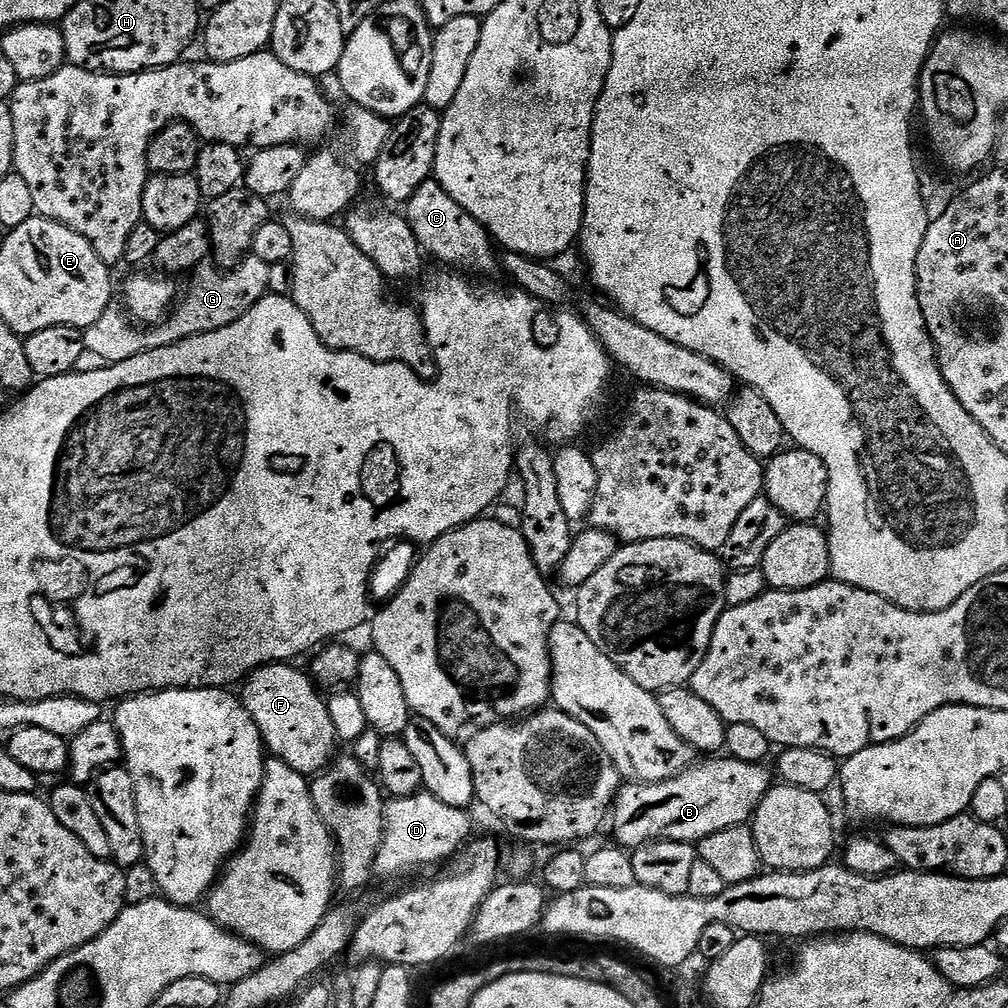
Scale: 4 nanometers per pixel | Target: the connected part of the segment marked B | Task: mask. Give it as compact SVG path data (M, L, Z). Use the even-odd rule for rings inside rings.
M731 758L705 760L708 760L705 764L693 763L686 771L657 784L625 783L616 793L616 799L610 809L610 828L612 824L612 832L616 835L615 843L629 850L640 848L653 840L677 840L692 844L710 834L718 834L718 830L748 824L755 816L756 808L762 802L762 798L768 793L769 788L773 787L774 776L772 780L764 764L751 764Z

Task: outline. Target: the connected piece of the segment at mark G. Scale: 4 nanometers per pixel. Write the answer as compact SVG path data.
M250 254L237 268L209 268L209 272L196 270L191 273L192 281L189 282L188 289L185 292L183 289L174 305L174 311L163 322L143 328L133 323L123 307L107 308L102 318L94 322L94 326L83 329L85 353L89 357L97 356L100 359L97 361L105 365L126 362L126 358L134 358L143 352L158 350L162 346L177 344L186 338L194 338L214 330L222 330L238 322L242 314L249 312L263 296L269 295L270 264L262 262L262 258Z

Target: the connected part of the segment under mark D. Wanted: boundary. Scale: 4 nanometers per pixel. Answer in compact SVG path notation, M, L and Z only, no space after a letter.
M423 790L414 796L389 799L384 805L384 837L376 855L375 875L404 876L427 864L451 861L473 835L468 815L465 809L446 806L446 802L438 802L438 798Z

